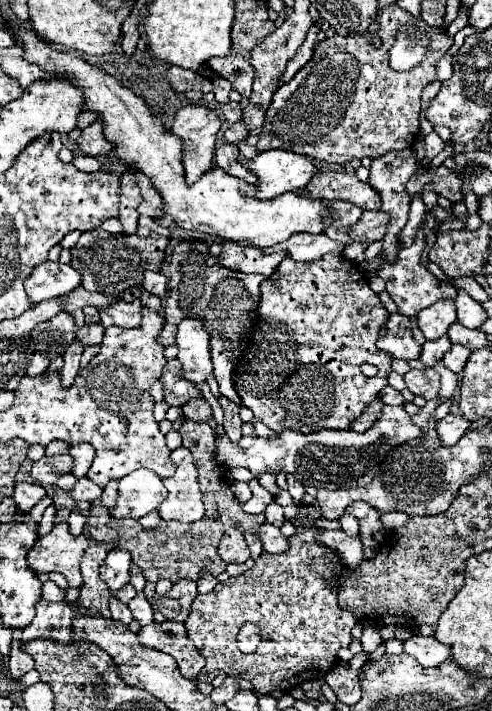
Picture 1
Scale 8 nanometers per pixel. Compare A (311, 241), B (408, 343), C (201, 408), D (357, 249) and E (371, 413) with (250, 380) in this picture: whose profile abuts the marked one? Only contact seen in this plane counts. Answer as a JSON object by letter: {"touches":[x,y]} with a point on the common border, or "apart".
{"A":{"touches":[315,259]},"B":{"touches":[377,339]},"C":"apart","D":{"touches":[350,258]},"E":{"touches":[363,412]}}

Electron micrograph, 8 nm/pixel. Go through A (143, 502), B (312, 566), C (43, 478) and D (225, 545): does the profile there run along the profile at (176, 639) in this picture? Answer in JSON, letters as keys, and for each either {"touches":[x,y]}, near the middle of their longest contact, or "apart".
{"A":"apart","B":{"touches":[195,648]},"C":"apart","D":"apart"}

